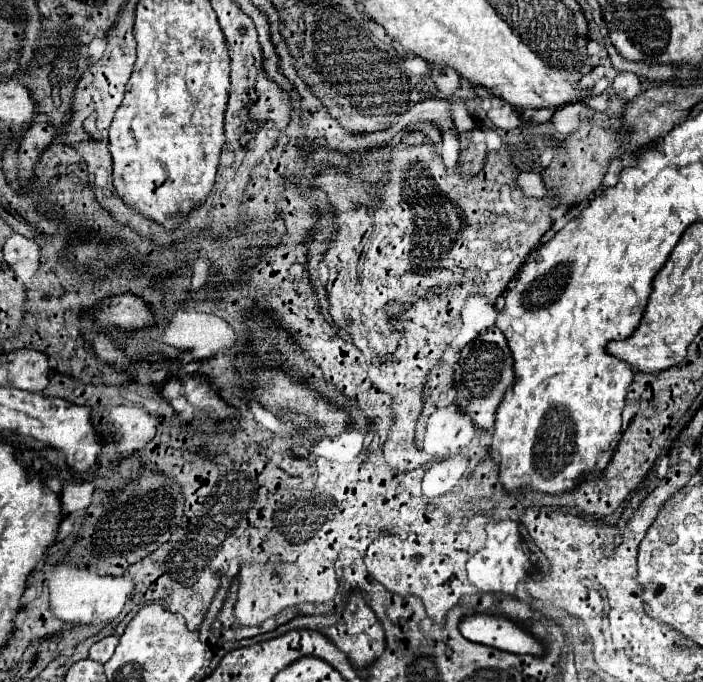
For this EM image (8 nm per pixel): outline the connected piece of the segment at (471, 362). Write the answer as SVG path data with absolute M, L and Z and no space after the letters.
M492 326L486 334L482 334L480 338L472 340L462 348L460 360L454 368L454 404L470 416L470 420L476 424L480 432L492 430L502 396L514 384L514 360L508 342L504 340L504 334L496 326Z

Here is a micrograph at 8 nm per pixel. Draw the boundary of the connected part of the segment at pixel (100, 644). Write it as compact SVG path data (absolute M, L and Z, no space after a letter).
M106 636L106 638L98 640L96 644L92 644L88 658L104 664L108 658L112 658L112 654L116 650L116 644L118 644L118 636Z

